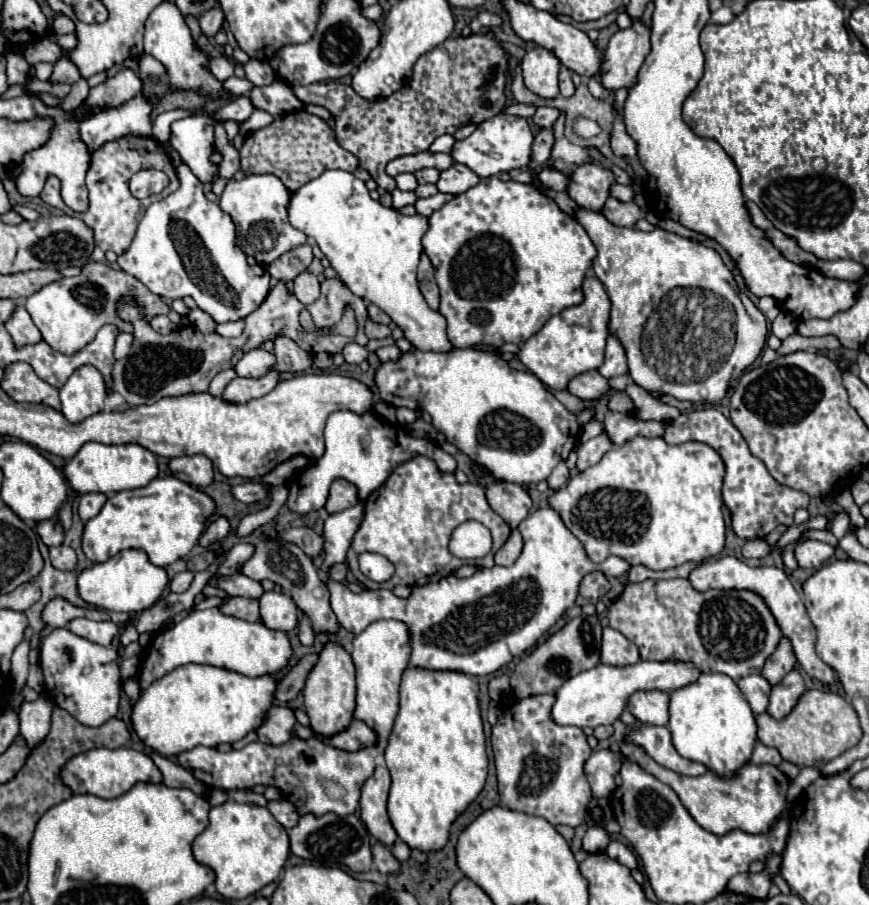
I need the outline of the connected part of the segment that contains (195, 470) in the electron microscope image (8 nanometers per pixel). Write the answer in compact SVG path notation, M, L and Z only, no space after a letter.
M182 455L170 461L170 471L174 477L194 485L206 487L214 479L214 467L206 455Z

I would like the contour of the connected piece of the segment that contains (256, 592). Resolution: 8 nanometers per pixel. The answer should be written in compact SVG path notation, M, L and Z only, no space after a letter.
M236 573L236 575L230 575L230 577L222 577L222 579L212 577L210 585L224 589L232 597L240 595L240 597L260 599L264 595L264 587L260 585L260 581L254 581L254 579L250 579L250 577L242 575L242 573Z

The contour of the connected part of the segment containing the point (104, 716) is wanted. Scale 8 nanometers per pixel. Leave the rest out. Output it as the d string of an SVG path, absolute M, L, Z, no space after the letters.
M54 629L40 647L40 665L46 679L48 697L74 719L88 727L98 727L118 711L120 701L120 675L118 675L118 645L102 647L72 631Z

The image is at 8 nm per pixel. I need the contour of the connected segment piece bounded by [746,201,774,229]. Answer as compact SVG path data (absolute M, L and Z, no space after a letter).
M746 203L746 207L748 207L748 211L750 211L750 217L752 217L752 223L754 225L758 225L760 229L774 229L774 225L762 215L762 211L758 211L758 205L756 203Z

